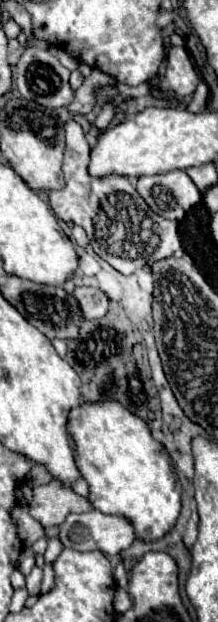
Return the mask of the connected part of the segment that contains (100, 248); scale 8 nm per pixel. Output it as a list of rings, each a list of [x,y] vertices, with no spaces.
[[[67,121],[65,131],[67,131],[67,147],[63,159],[65,189],[49,191],[55,215],[65,223],[71,221],[83,227],[87,231],[93,251],[123,275],[131,275],[135,269],[173,257],[175,251],[179,249],[177,223],[157,215],[135,191],[135,187],[129,183],[127,177],[121,175],[109,175],[107,179],[91,177],[87,173],[89,143],[85,139],[85,131],[75,121]]]

